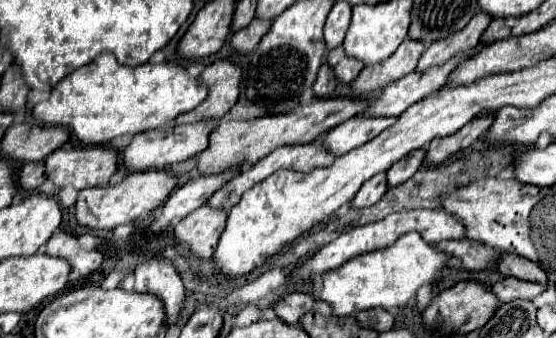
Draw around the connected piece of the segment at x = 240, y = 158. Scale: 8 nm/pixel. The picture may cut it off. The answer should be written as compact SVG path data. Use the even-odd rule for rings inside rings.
M328 98L328 100L314 100L308 106L298 106L292 112L278 114L278 116L262 116L252 120L222 120L218 126L210 132L208 148L196 154L192 160L196 160L196 170L202 176L214 174L214 172L228 172L236 168L238 172L248 170L252 164L260 162L264 156L268 156L272 150L288 144L308 144L320 134L324 134L328 128L334 128L336 124L364 112L366 100L352 100L352 98Z

